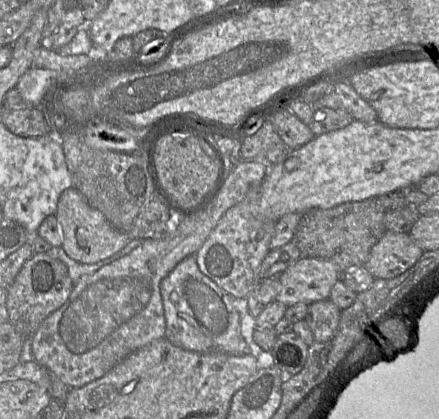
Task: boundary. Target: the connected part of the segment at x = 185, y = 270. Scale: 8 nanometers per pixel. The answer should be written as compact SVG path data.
M195 255L186 257L176 265L161 281L160 292L163 300L166 326L164 337L172 344L195 352L219 350L232 355L251 355L251 350L241 335L240 317L234 308L235 297L200 271Z

